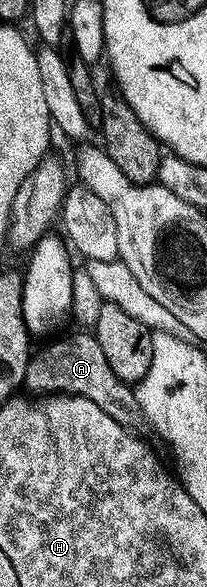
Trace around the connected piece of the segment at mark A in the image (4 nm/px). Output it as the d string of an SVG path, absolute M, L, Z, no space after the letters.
M78 332L71 338L62 338L51 346L46 346L42 351L31 357L26 369L25 389L39 390L42 396L73 395L87 398L108 412L112 420L123 424L130 424L134 414L139 413L138 395L127 383L122 382L112 372L108 359L104 357L104 348L100 348L98 339L90 332Z

